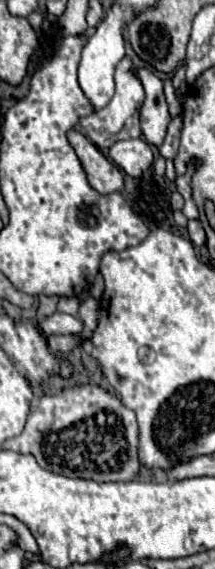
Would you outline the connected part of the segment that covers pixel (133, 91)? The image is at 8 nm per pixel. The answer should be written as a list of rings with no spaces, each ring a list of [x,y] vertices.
[[[128,55],[116,65],[114,79],[116,79],[116,93],[110,99],[110,103],[104,109],[80,119],[82,133],[100,149],[108,149],[116,141],[136,139],[136,137],[142,135],[142,131],[140,131],[140,107],[144,103],[144,87],[142,87],[140,79],[138,79],[136,67],[134,67],[134,63],[132,63],[132,59]]]

